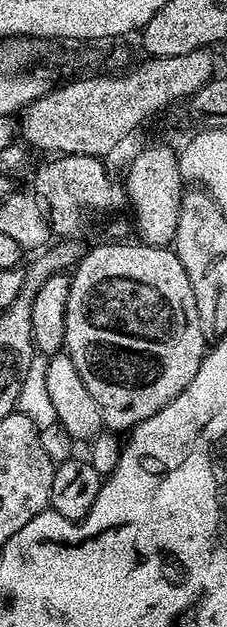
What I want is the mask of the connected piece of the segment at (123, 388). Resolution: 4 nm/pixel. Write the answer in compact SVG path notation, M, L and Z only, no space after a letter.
M96 245L89 248L80 258L79 265L75 266L71 274L72 286L70 287L70 299L66 305L66 339L64 349L70 359L74 359L74 367L78 367L78 375L82 375L82 383L86 383L86 391L98 403L102 411L104 429L108 431L131 431L140 425L150 415L162 411L170 399L174 399L198 375L198 367L204 362L206 342L202 335L202 323L198 323L198 307L194 304L194 291L190 288L190 279L186 279L186 267L178 259L178 255L171 248L159 245Z

